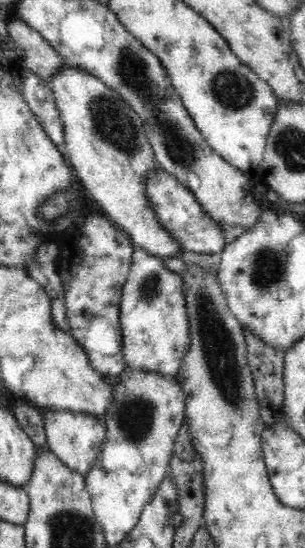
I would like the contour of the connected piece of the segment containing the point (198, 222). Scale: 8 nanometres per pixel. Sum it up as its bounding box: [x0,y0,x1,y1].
[147,170,227,254]

